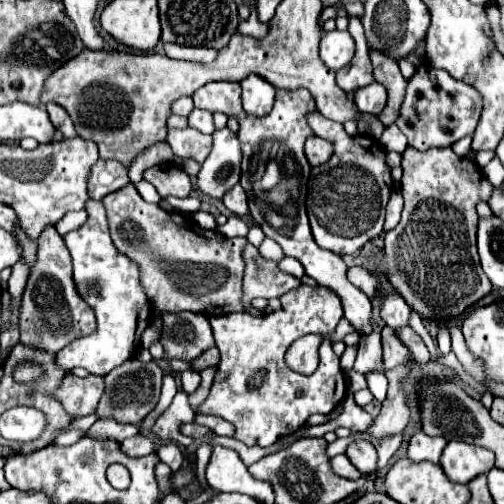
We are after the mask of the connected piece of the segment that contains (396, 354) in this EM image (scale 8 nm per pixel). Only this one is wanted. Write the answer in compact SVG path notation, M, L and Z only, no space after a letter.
M385 327L381 331L381 337L383 337L383 363L385 363L385 371L395 369L397 365L413 363L411 351L391 333L389 327Z

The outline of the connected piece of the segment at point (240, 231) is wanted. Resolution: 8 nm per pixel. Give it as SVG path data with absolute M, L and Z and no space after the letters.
M231 215L225 225L217 227L217 231L223 233L225 237L245 237L247 235L247 229L249 229L247 223L241 217L237 217L237 215Z

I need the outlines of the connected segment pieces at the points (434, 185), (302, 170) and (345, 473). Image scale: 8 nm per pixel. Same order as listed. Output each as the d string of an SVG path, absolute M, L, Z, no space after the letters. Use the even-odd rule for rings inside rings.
M407 147L403 153L401 167L403 167L401 193L405 199L405 207L399 225L385 235L381 273L395 287L395 291L403 295L407 305L421 315L421 319L445 323L465 313L471 305L489 295L493 289L487 275L481 269L477 255L475 207L479 201L489 201L495 187L481 173L477 163L469 161L469 157L457 157L451 147L433 147L423 153L417 151L415 147Z
M211 82L207 83L207 85L203 85L201 89L197 89L195 91L195 95L193 95L193 103L195 103L195 107L197 109L207 109L207 111L211 111L211 113L215 113L215 111L221 111L221 113L225 113L225 115L229 115L229 117L237 117L239 119L239 123L241 123L241 129L239 129L239 141L241 141L241 151L243 151L243 163L241 163L241 187L245 189L245 193L247 193L247 197L249 197L249 211L251 211L251 215L253 215L253 219L255 219L255 223L263 229L263 233L267 235L267 237L271 237L271 239L275 239L281 247L283 247L283 251L285 251L285 255L291 255L291 257L295 257L295 259L299 259L301 261L301 265L305 267L305 273L309 275L309 277L313 277L319 285L325 285L325 287L329 287L331 291L335 291L337 295L339 295L339 299L341 299L341 303L343 303L343 311L345 311L345 319L349 319L349 323L355 327L355 329L359 329L359 333L371 333L371 301L369 301L369 297L359 289L359 287L355 287L351 281L347 281L347 267L345 267L345 261L337 255L337 253L331 253L331 251L327 251L327 249L323 249L323 247L319 247L317 243L315 243L315 239L313 239L313 235L311 235L311 227L309 227L309 219L307 219L307 211L305 211L305 195L307 195L307 179L309 179L309 173L311 173L311 165L309 165L309 161L307 161L307 157L305 157L305 153L303 153L303 143L305 143L305 139L309 137L309 135L313 135L311 133L311 129L309 129L309 125L307 125L307 121L305 121L305 115L307 113L311 113L313 109L315 109L315 101L311 101L311 93L307 93L305 89L297 89L297 91L285 91L285 89L279 89L277 91L277 97L275 97L275 107L273 107L273 111L267 115L267 117L247 117L245 113L243 113L243 107L241 107L241 85L238 82ZM269 161L283 161L283 165L279 167L279 169L283 169L283 179L281 179L281 183L277 185L277 189L269 189L269 191L261 191L261 193L257 193L257 189L255 189L255 181L259 181L261 177L263 177L263 173L265 173L265 169L267 169L267 163ZM253 193L257 193L257 195L261 195L261 199L265 199L265 201L253 201Z
M337 455L331 459L331 469L339 475L339 477L345 477L345 479L359 479L361 473L351 465L351 461L347 461L345 455Z

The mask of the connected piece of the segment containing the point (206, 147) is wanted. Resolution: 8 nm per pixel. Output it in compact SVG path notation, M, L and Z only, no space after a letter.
M193 127L171 129L167 143L177 157L191 157L199 163L203 163L207 159L207 153L211 151L211 135L203 135Z

